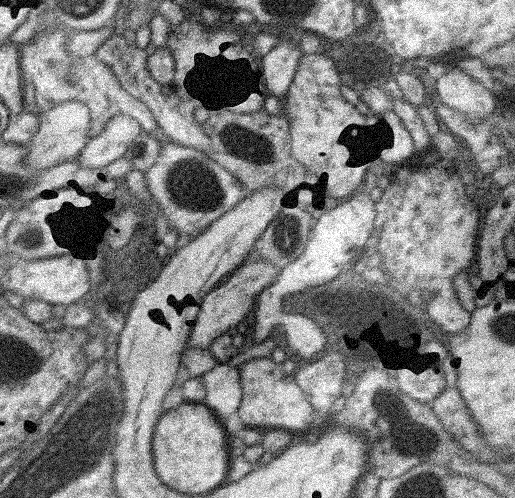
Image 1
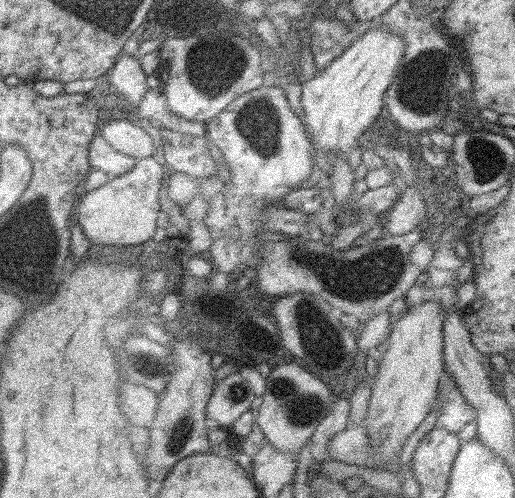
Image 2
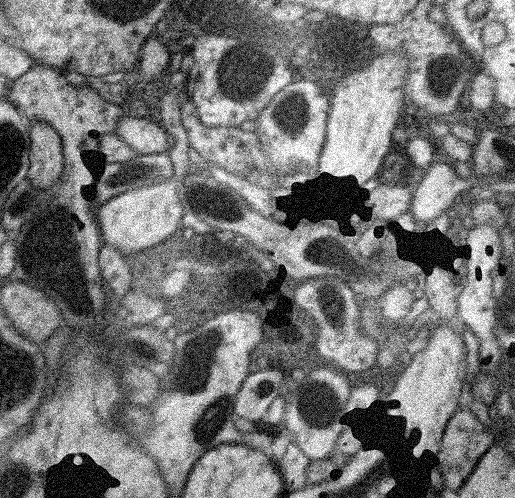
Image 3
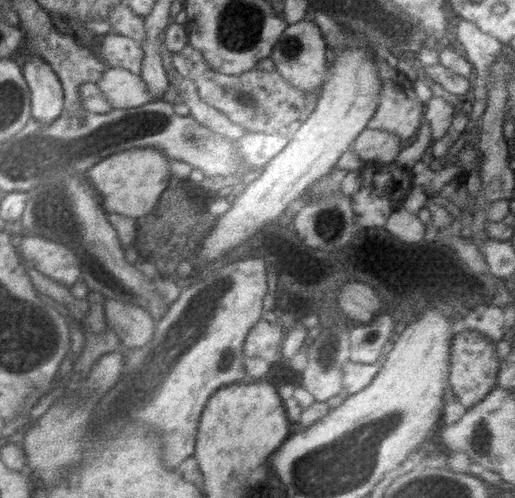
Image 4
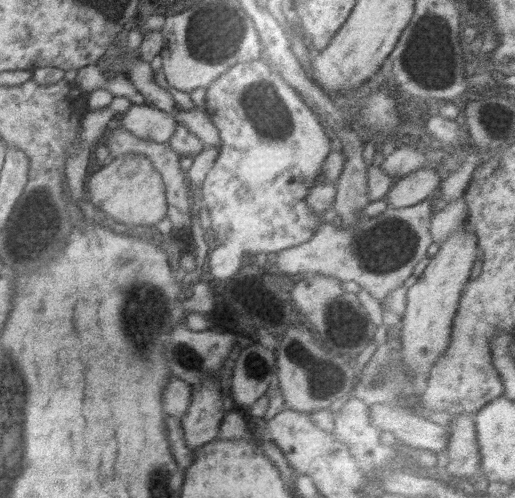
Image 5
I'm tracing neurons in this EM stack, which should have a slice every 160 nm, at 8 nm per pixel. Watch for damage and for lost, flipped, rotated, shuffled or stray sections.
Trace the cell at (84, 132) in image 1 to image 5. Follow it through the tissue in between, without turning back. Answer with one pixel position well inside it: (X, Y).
(146, 122)

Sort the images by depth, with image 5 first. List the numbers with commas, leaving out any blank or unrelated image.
5, 2, 3, 4, 1

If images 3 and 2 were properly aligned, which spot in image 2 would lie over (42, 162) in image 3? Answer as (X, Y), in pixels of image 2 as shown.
(19, 166)

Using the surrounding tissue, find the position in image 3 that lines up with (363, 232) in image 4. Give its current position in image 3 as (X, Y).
(363, 292)

